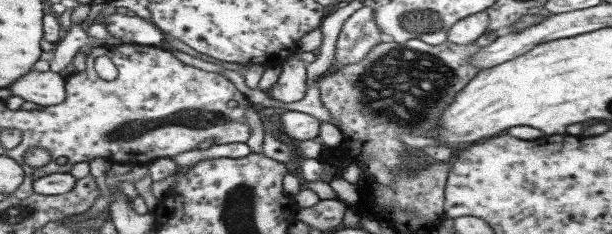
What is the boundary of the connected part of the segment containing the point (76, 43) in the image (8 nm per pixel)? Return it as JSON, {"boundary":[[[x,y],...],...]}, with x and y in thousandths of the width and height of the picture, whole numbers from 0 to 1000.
{"boundary":[[[118,94],[116,128],[105,141],[103,158],[93,179],[88,214],[90,244],[83,256],[83,308],[98,312],[106,286],[116,274],[119,244],[131,222],[131,205],[145,188],[158,184],[158,197],[172,197],[173,171],[158,171],[145,162],[141,128],[132,120],[131,103]]]}

